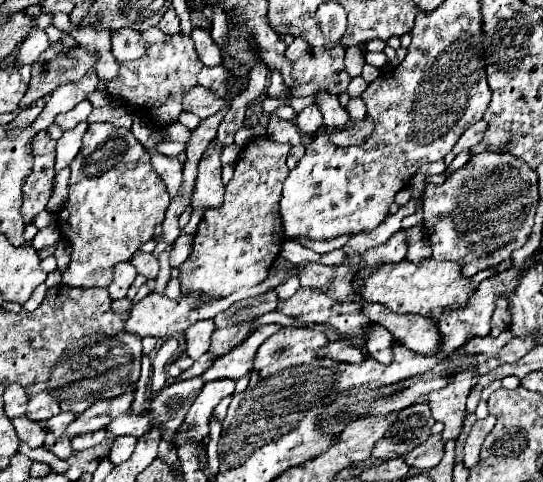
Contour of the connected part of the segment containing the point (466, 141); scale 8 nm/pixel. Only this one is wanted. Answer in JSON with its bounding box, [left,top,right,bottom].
[452,120,486,154]

